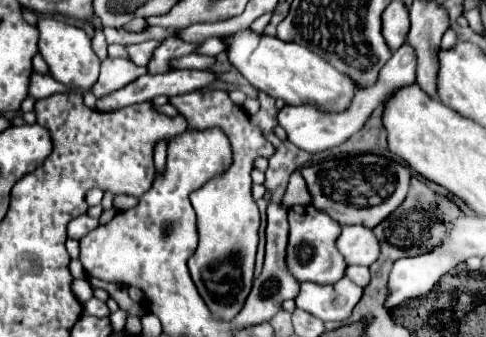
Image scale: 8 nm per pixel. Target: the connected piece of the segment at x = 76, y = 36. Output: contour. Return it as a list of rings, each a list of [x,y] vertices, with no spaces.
[[[41,19],[37,29],[41,33],[41,37],[39,37],[39,53],[47,61],[51,77],[65,83],[67,87],[81,87],[84,90],[84,104],[91,109],[95,109],[97,99],[91,93],[91,85],[99,77],[101,61],[97,59],[95,51],[91,49],[91,39],[87,37],[87,33],[81,27],[75,27],[75,25],[69,25],[65,21],[57,21],[57,19]]]

